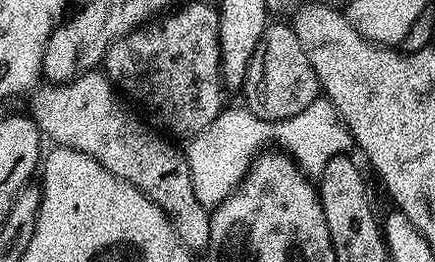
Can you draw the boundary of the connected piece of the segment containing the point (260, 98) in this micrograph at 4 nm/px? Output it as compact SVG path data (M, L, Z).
M268 23L267 29L263 31L263 41L249 62L241 95L247 99L244 100L246 108L262 120L293 118L293 114L301 114L309 102L320 99L319 79L307 52L301 50L301 42L297 42L297 34L290 23Z

